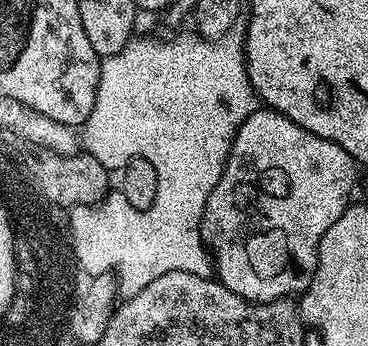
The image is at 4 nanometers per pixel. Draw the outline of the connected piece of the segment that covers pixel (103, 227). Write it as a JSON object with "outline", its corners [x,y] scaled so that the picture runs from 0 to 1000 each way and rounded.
{"outline":[[[639,61],[633,81],[622,81],[622,92],[611,92],[611,104],[598,110],[552,110],[527,92],[486,98],[478,110],[448,113],[446,121],[432,110],[378,107],[359,107],[356,124],[340,139],[329,139],[329,150],[318,162],[296,162],[272,176],[264,289],[253,301],[253,324],[242,324],[242,347],[228,353],[220,367],[220,393],[231,405],[236,442],[253,451],[253,462],[264,462],[274,474],[307,474],[315,486],[332,486],[364,457],[405,462],[405,474],[416,474],[416,486],[427,494],[427,558],[418,587],[399,607],[367,607],[356,590],[332,581],[332,564],[321,552],[307,549],[293,572],[253,598],[250,627],[207,636],[190,653],[188,668],[188,699],[198,714],[201,754],[215,769],[226,766],[239,780],[239,795],[304,792],[318,818],[321,847],[337,864],[372,855],[372,844],[383,844],[383,832],[394,832],[416,809],[427,809],[427,798],[448,798],[448,786],[524,786],[524,798],[576,801],[579,749],[563,714],[552,708],[552,685],[541,668],[557,590],[568,578],[568,555],[579,555],[579,543],[590,543],[590,520],[601,520],[639,384],[649,379],[655,358],[666,347],[677,347],[677,335],[688,335],[688,324],[707,315],[709,306],[704,275],[696,272],[671,217],[671,171],[660,165],[660,116],[671,107],[668,61]]]}

